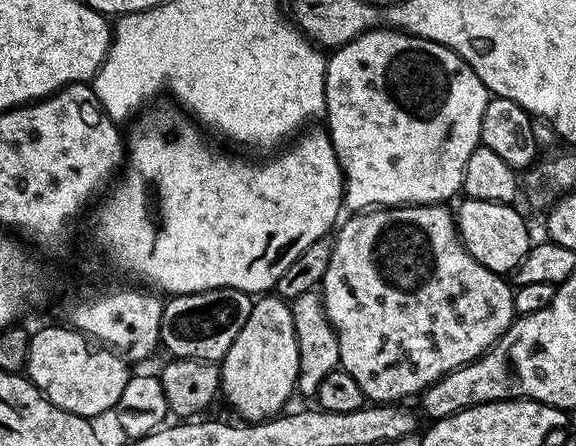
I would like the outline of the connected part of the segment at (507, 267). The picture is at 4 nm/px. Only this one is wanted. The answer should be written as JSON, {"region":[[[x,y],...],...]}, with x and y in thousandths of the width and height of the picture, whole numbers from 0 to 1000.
{"region":[[[807,444],[800,464],[792,464],[790,496],[800,543],[832,592],[839,592],[852,610],[872,619],[898,603],[898,596],[915,574],[922,549],[918,507],[911,489],[891,457],[875,453],[847,453]]]}

